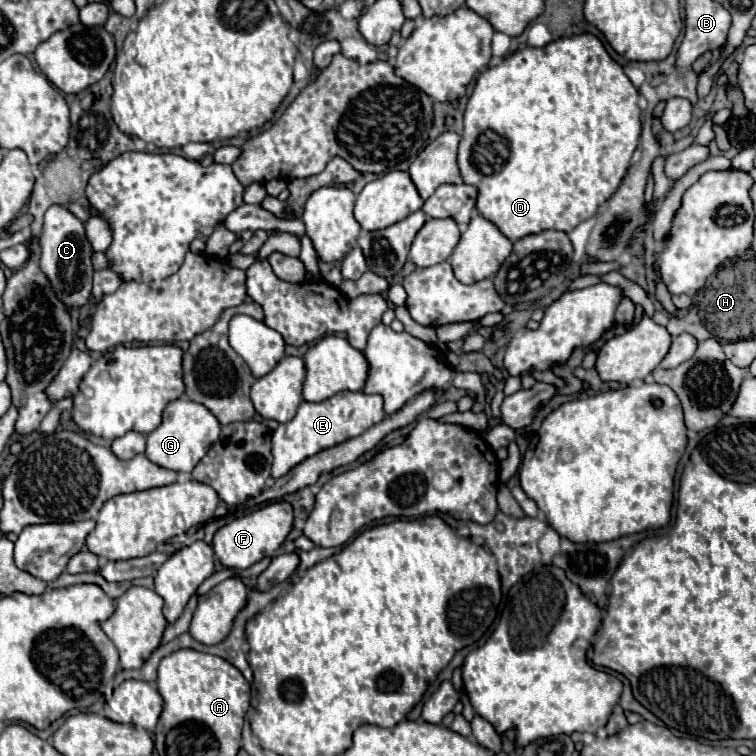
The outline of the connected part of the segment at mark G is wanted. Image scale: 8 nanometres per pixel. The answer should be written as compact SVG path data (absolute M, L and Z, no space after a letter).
M180 397L166 405L166 409L162 411L162 423L152 433L148 433L148 437L144 437L142 433L130 431L130 433L114 439L110 449L118 459L126 461L138 453L144 453L144 447L146 447L146 457L152 463L172 469L172 471L190 473L196 467L196 463L206 455L208 447L212 447L212 443L216 443L218 435L220 435L218 419L204 405L190 401L186 397Z

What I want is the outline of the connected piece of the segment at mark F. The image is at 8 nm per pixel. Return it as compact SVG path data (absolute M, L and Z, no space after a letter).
M278 501L278 503L268 503L256 511L250 511L242 517L232 519L230 523L222 525L216 533L214 533L214 541L212 541L212 549L218 555L220 563L230 567L230 569L248 569L254 563L258 563L264 557L272 557L278 547L284 543L284 539L288 537L290 529L294 523L294 515L292 515L292 505L286 501Z

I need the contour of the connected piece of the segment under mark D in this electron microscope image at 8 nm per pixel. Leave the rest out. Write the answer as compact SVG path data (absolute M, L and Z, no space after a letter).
M590 33L574 35L574 37L560 37L544 47L524 47L512 55L508 55L500 65L490 67L488 71L480 73L476 79L476 87L468 99L466 113L464 113L464 133L458 147L458 167L462 173L464 183L470 183L478 189L476 209L482 217L492 221L510 241L522 239L524 235L542 233L548 229L558 231L572 231L580 221L586 221L596 215L600 203L604 203L620 185L620 179L626 175L630 165L630 157L640 141L640 107L638 107L638 91L622 71L622 67L608 55L602 41Z

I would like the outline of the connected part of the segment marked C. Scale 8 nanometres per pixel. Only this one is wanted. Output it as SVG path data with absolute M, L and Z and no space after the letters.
M52 205L44 217L40 237L40 269L48 275L54 291L64 299L66 307L84 307L92 289L92 247L84 235L84 223L64 205Z

